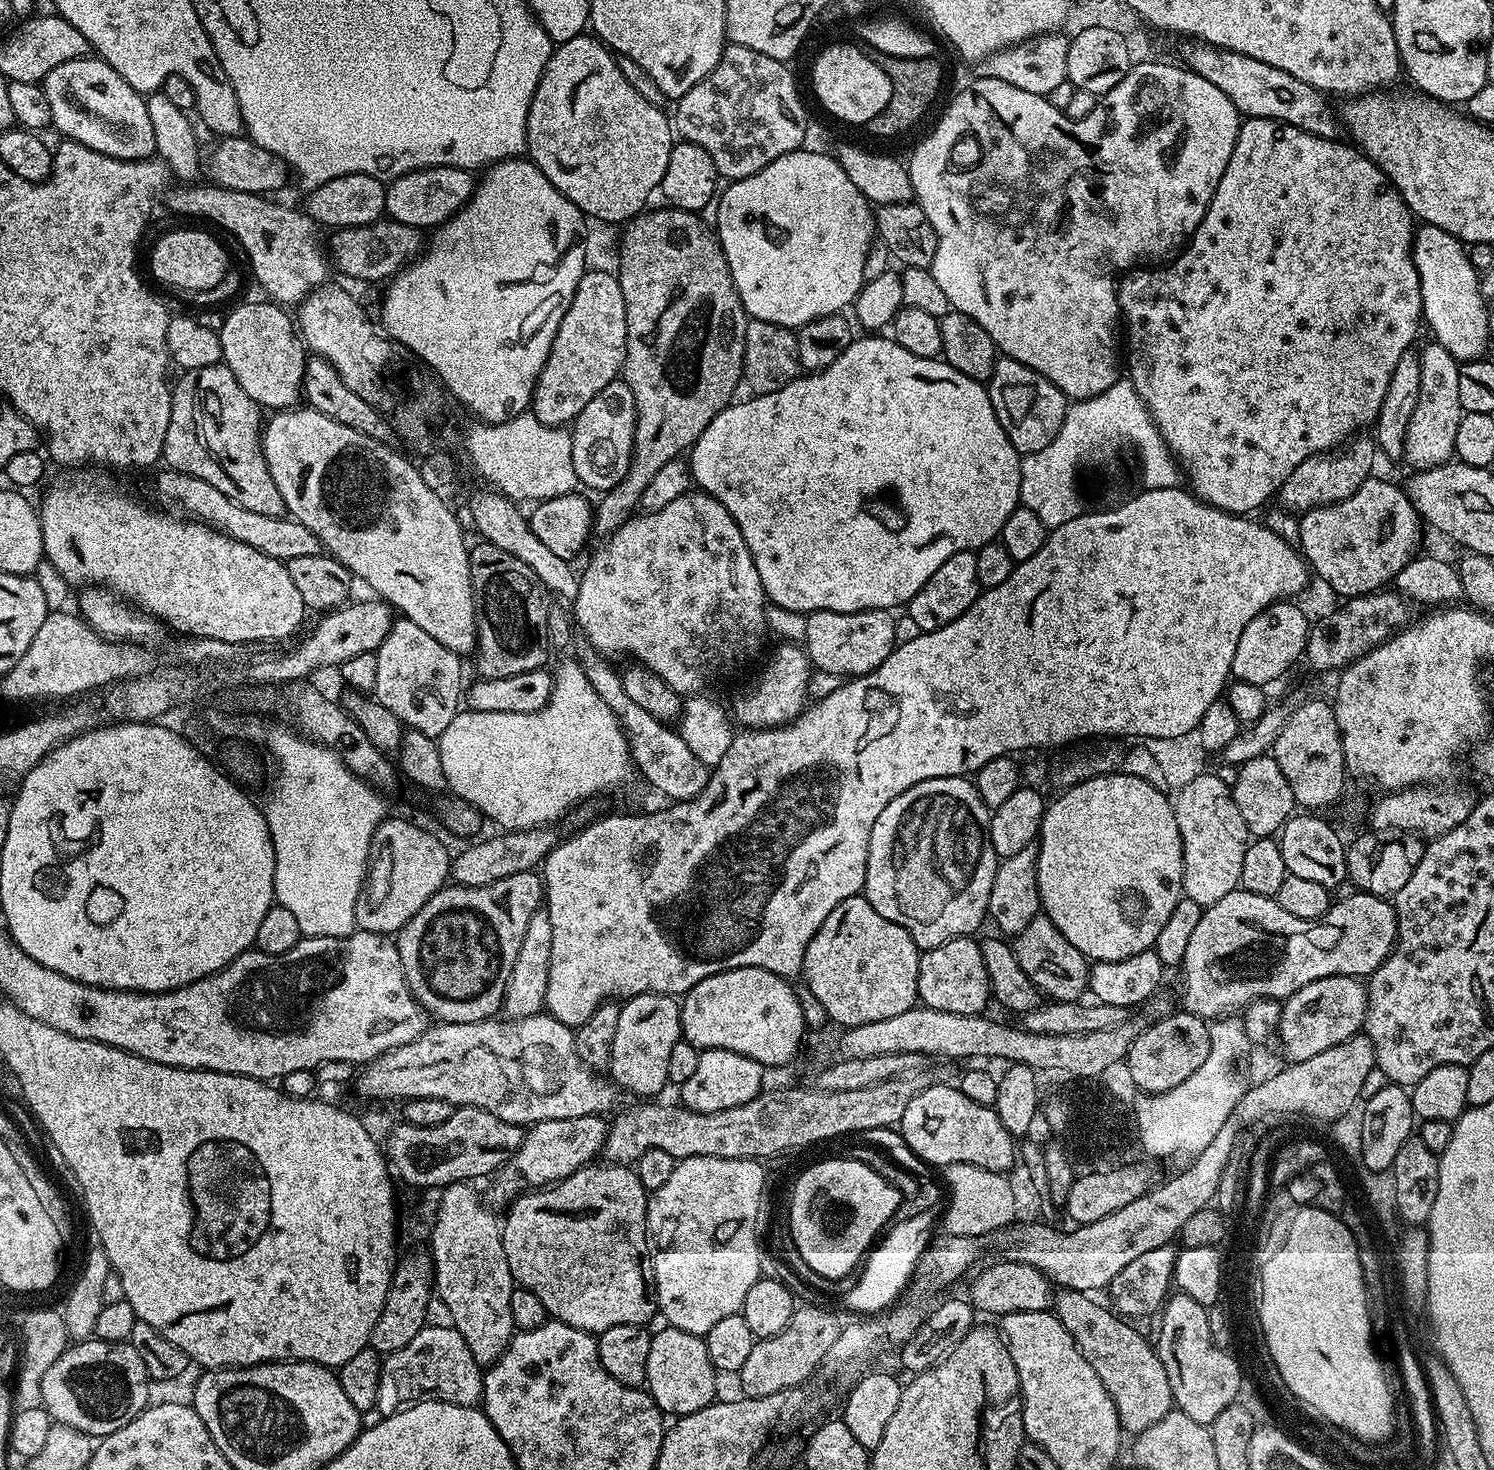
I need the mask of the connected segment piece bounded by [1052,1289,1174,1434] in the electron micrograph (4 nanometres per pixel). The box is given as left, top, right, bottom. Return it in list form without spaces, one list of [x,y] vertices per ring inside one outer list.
[[[1061,1289],[1053,1297],[1053,1313],[1066,1327],[1067,1332],[1079,1346],[1080,1353],[1086,1362],[1090,1363],[1094,1372],[1098,1374],[1099,1381],[1106,1387],[1110,1394],[1115,1409],[1118,1412],[1121,1429],[1131,1434],[1139,1434],[1142,1430],[1148,1429],[1173,1409],[1174,1401],[1170,1390],[1169,1378],[1166,1377],[1165,1367],[1156,1354],[1155,1347],[1128,1323],[1125,1319],[1117,1316],[1107,1305],[1102,1306],[1095,1301],[1096,1298],[1080,1291]]]

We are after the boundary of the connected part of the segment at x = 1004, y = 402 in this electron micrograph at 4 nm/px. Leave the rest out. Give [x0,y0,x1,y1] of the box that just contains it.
[986,358,1066,452]

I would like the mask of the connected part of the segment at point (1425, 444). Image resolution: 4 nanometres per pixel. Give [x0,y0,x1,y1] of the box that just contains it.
[1403,342,1465,470]

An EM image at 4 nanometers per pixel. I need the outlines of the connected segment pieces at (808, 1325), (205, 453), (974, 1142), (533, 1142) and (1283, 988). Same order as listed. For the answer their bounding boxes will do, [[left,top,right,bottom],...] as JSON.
[[738,1307,842,1397],[163,362,286,516],[898,1084,1014,1174],[501,1115,609,1198],[1179,890,1396,1022]]

